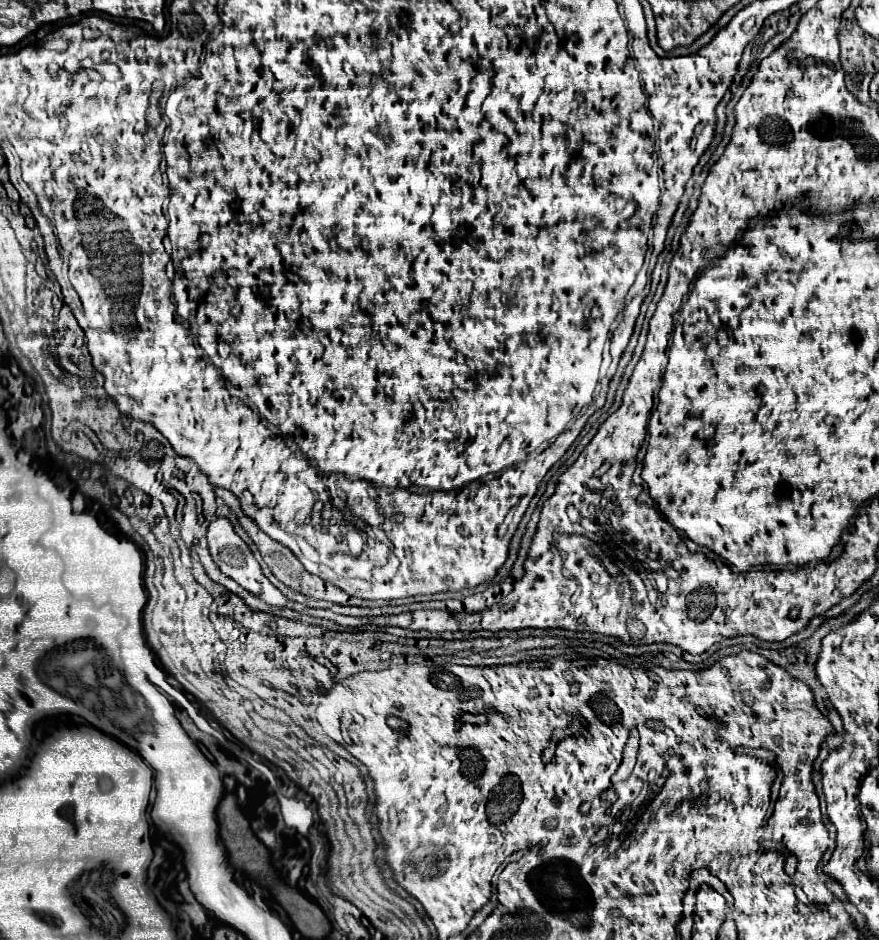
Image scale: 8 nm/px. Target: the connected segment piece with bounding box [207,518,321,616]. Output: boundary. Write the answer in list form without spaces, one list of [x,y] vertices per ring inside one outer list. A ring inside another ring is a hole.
[[[217,518],[209,524],[209,530],[207,530],[207,540],[209,540],[209,550],[211,550],[211,556],[213,556],[213,562],[219,566],[219,570],[233,578],[237,584],[241,584],[245,590],[249,590],[253,596],[259,596],[261,600],[265,600],[267,604],[271,606],[277,606],[277,608],[291,608],[291,610],[297,610],[301,614],[311,614],[311,616],[321,616],[321,612],[317,612],[315,608],[307,608],[305,604],[295,604],[291,602],[289,598],[285,598],[267,578],[265,574],[261,572],[261,566],[259,562],[255,560],[251,548],[237,536],[237,532],[233,530],[233,524],[227,520],[227,518]]]

